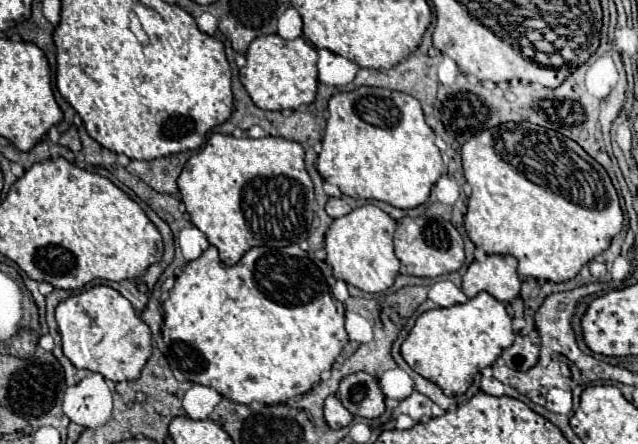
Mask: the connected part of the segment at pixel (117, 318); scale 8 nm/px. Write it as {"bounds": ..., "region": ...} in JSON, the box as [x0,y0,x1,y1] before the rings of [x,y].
{"bounds":[57,285,151,381],"region":[[[97,285],[59,303],[57,325],[65,357],[77,369],[101,373],[111,381],[135,381],[151,355],[151,331],[135,315],[133,305],[115,289]]]}

